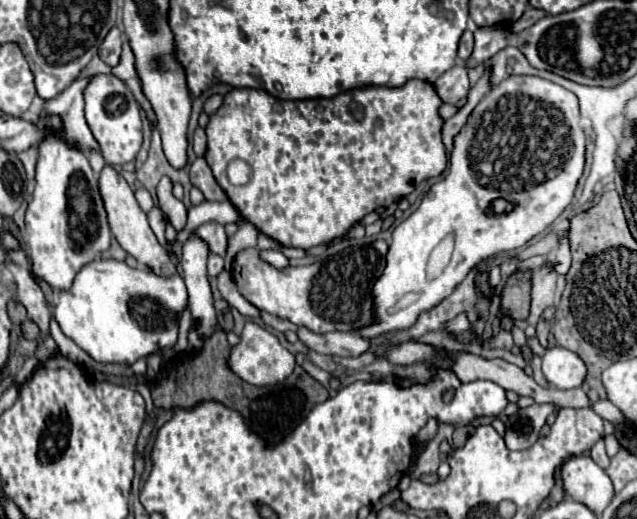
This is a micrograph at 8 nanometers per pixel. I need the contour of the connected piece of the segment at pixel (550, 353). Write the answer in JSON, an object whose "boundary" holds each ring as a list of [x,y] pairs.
{"boundary":[[[527,338],[527,344],[533,352],[537,352],[543,358],[543,376],[551,386],[567,390],[579,388],[583,384],[587,376],[587,366],[577,354],[561,346],[545,350],[537,338]]]}

